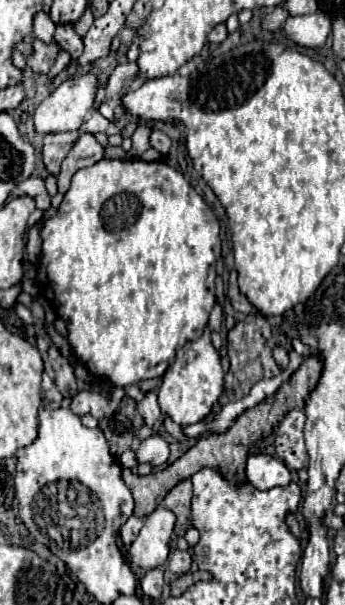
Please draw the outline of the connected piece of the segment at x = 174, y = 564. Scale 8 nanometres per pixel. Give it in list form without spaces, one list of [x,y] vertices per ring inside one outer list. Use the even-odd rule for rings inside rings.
[[[174,551],[172,555],[170,555],[170,559],[168,559],[168,569],[172,571],[172,573],[176,573],[176,575],[182,575],[182,573],[186,573],[188,569],[190,569],[190,553],[188,551]]]

